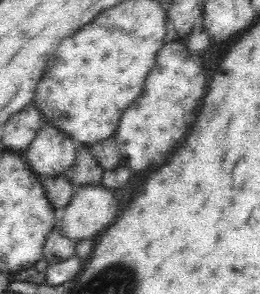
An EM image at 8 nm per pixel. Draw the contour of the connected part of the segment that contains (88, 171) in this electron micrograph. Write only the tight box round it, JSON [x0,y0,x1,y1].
[64,144,106,187]

